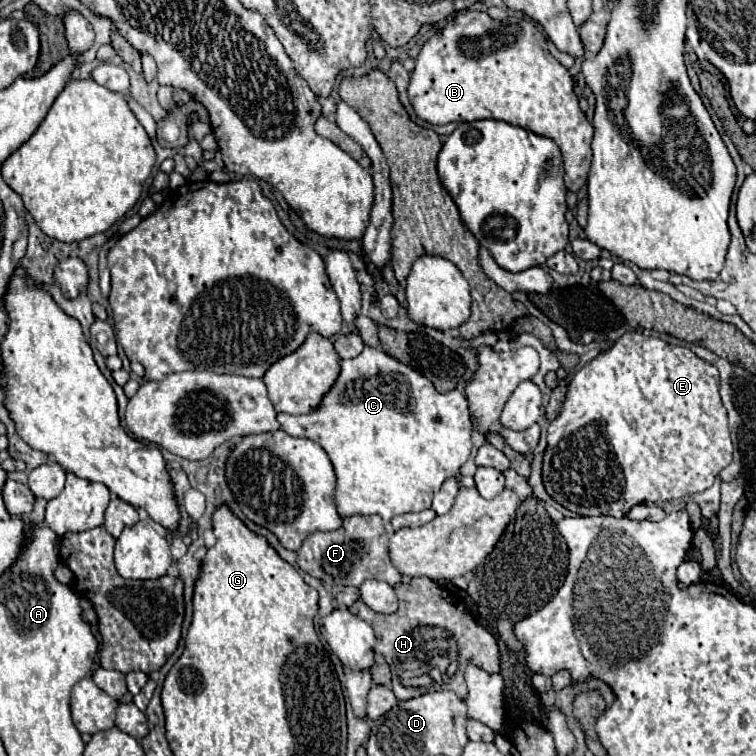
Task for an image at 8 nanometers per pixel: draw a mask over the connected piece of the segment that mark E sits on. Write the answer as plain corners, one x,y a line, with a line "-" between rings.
625,333
609,351
585,363
569,383
567,399
547,431
543,485
547,493
575,515
625,517
631,507
647,501
671,501
705,491
732,461
733,443
727,411
719,397
719,371
693,351
647,337

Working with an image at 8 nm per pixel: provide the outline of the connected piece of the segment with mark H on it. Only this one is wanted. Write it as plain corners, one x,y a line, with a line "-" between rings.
417,577
411,583
399,583
395,593
399,597
399,611
393,615
375,613
363,601
355,601
349,611
373,627
377,635
375,653
387,659
393,673
393,693
399,701
445,689
465,699
467,685
463,673
467,663
487,673
499,673
499,647
495,637
475,623
465,611
465,605
451,597
449,591
427,577

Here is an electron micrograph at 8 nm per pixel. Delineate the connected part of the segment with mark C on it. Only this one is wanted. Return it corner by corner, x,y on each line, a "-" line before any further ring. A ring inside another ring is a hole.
365,347
355,359
341,361
341,375
317,411
297,417
281,413
277,419
285,433
313,439
329,455
337,473
335,501
341,517
381,515
383,519
391,519
395,515
429,509
445,477
459,473
459,467
469,459
473,447
473,425
465,395
457,389
445,395
439,393
433,383
415,369
401,365
397,359
373,347

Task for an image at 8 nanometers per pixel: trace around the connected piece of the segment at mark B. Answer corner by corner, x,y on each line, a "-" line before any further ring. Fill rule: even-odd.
481,11
457,13
455,19
447,21
441,31
423,43
415,59
415,69
409,77
407,93
415,115
433,125
447,125
451,121
499,119
529,129
537,135
551,137
563,155
567,189
579,191
585,185
591,165
593,125
585,119
585,113
579,107
573,75
549,53
547,37
535,23
519,17
497,21

